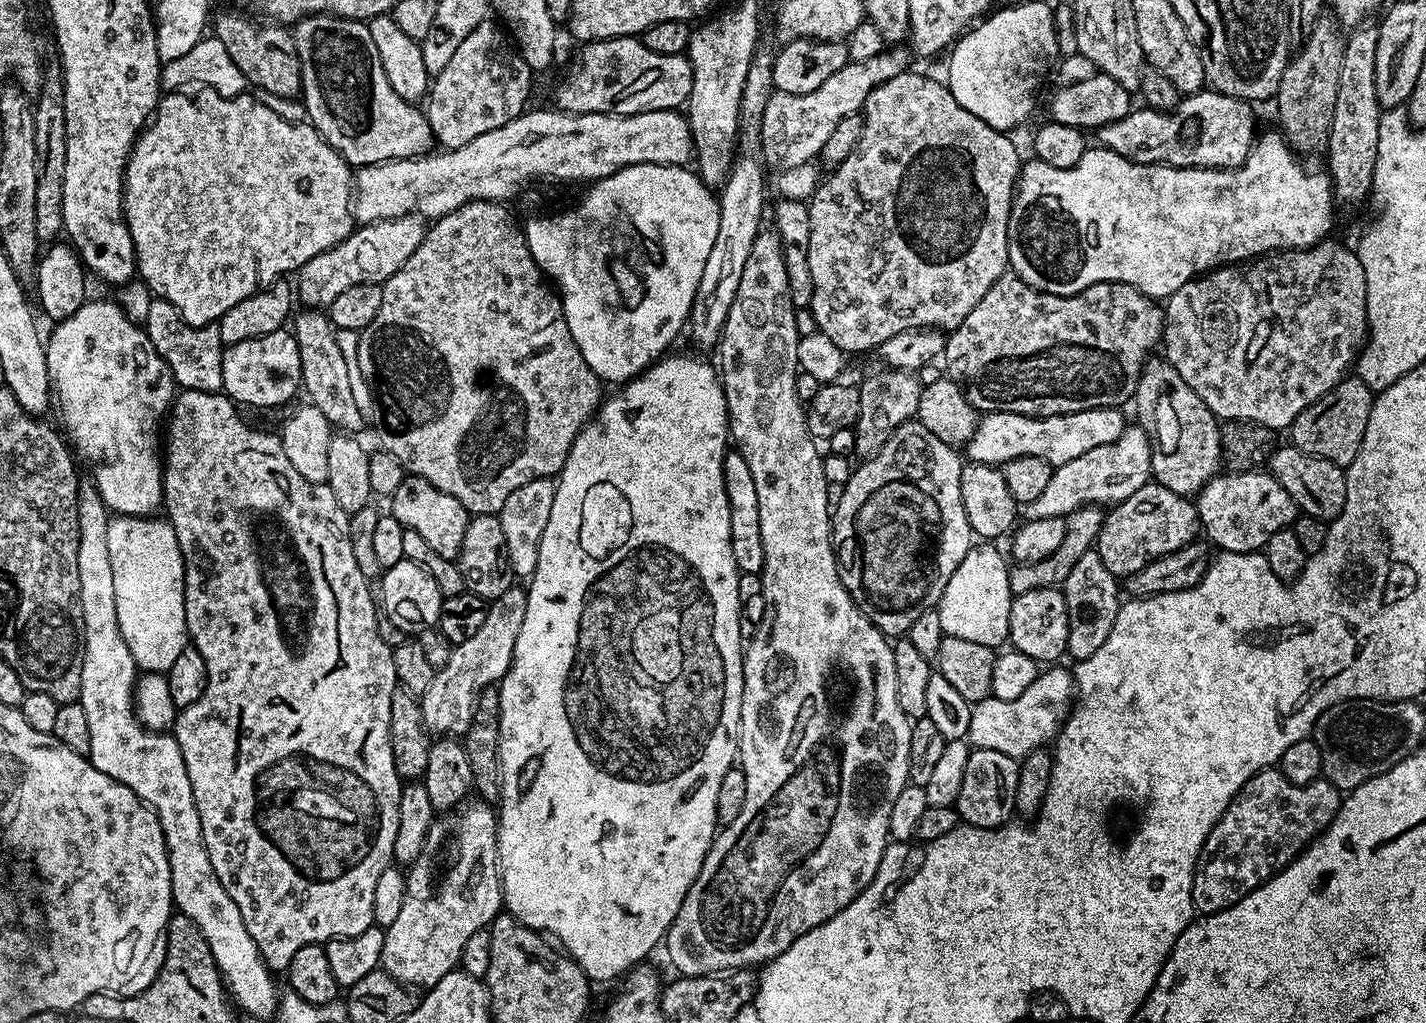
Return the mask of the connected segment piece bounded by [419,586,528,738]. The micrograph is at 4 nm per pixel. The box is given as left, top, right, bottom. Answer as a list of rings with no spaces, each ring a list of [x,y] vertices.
[[[523,587],[508,588],[506,594],[489,603],[486,622],[482,622],[482,627],[471,638],[466,638],[466,642],[455,645],[448,661],[436,668],[430,690],[419,697],[422,718],[429,733],[440,738],[462,738],[466,730],[470,730],[482,690],[503,680],[512,665],[514,642],[518,638],[518,630],[522,630],[527,605],[528,593]]]

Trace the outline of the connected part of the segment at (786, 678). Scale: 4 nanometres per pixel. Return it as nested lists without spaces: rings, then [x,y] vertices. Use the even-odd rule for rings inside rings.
[[[761,230],[754,238],[754,246],[750,246],[750,254],[746,258],[746,267],[742,269],[742,282],[738,282],[738,290],[734,294],[734,302],[730,306],[730,314],[724,323],[724,334],[721,336],[718,345],[718,353],[720,352],[720,364],[718,363],[720,383],[724,385],[724,393],[726,394],[726,402],[728,403],[728,430],[731,439],[734,441],[735,447],[742,454],[742,458],[746,458],[746,466],[750,466],[750,474],[754,474],[754,486],[758,489],[758,518],[762,522],[762,550],[764,551],[764,571],[759,573],[759,577],[762,582],[762,590],[764,591],[766,610],[762,614],[762,622],[755,625],[753,632],[756,633],[753,634],[752,641],[750,641],[749,644],[747,641],[746,647],[743,649],[744,693],[742,694],[742,710],[740,711],[738,764],[739,767],[744,769],[744,773],[746,774],[746,802],[742,805],[742,810],[739,812],[738,818],[734,818],[734,822],[723,825],[723,827],[717,831],[716,838],[712,841],[710,850],[702,862],[702,870],[698,870],[698,878],[694,878],[694,882],[690,886],[690,890],[686,894],[686,898],[682,902],[682,906],[674,918],[674,922],[668,928],[668,934],[666,937],[668,956],[672,959],[672,964],[677,968],[677,973],[679,973],[680,976],[711,976],[713,974],[727,974],[737,970],[748,970],[753,966],[756,966],[752,964],[763,966],[767,964],[769,960],[773,960],[775,956],[781,956],[802,934],[814,930],[814,926],[822,926],[822,922],[834,918],[834,914],[838,914],[846,906],[850,906],[852,899],[854,899],[859,892],[871,882],[874,878],[874,874],[878,874],[878,866],[882,862],[882,854],[888,849],[890,843],[890,837],[888,835],[888,827],[890,826],[890,806],[894,806],[894,801],[898,798],[898,794],[902,794],[902,790],[909,783],[908,763],[910,762],[910,734],[912,733],[913,721],[902,710],[902,706],[898,706],[898,690],[896,689],[896,679],[894,678],[894,654],[892,653],[892,644],[890,643],[889,637],[878,631],[878,629],[875,628],[875,626],[866,618],[866,614],[862,614],[862,610],[858,610],[858,606],[850,598],[846,586],[842,586],[840,575],[836,569],[836,550],[832,547],[830,500],[828,504],[828,492],[830,492],[830,486],[822,474],[822,452],[819,452],[819,450],[816,449],[818,444],[814,439],[811,430],[808,428],[806,408],[805,405],[801,403],[798,396],[798,390],[796,389],[796,376],[800,367],[800,363],[798,362],[798,342],[801,338],[800,331],[796,325],[797,311],[797,308],[792,304],[792,295],[788,289],[786,262],[784,261],[784,247],[780,241],[780,233],[775,230],[769,230],[769,232],[768,230]]]

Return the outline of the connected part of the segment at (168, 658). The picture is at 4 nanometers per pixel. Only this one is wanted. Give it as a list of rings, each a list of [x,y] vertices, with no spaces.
[[[117,515],[109,519],[108,529],[106,530],[106,546],[110,546],[110,567],[114,570],[114,602],[118,606],[118,626],[122,630],[122,638],[126,638],[126,646],[130,646],[130,654],[134,658],[137,669],[141,673],[147,674],[157,670],[167,670],[174,666],[178,654],[189,647],[188,627],[186,626],[186,610],[184,609],[184,559],[178,546],[178,538],[174,534],[172,525],[167,519],[156,520],[152,516],[122,516]]]

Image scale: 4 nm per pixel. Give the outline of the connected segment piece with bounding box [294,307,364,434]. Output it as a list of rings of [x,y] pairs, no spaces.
[[[305,307],[300,311],[297,311],[294,316],[294,324],[296,320],[294,335],[298,342],[298,354],[302,358],[300,382],[303,395],[308,395],[305,397],[313,406],[322,410],[322,414],[326,414],[333,429],[343,430],[348,434],[359,433],[359,428],[364,424],[364,412],[360,409],[359,402],[356,401],[355,390],[352,389],[353,369],[336,341],[337,329],[333,328],[327,311],[310,307]]]

